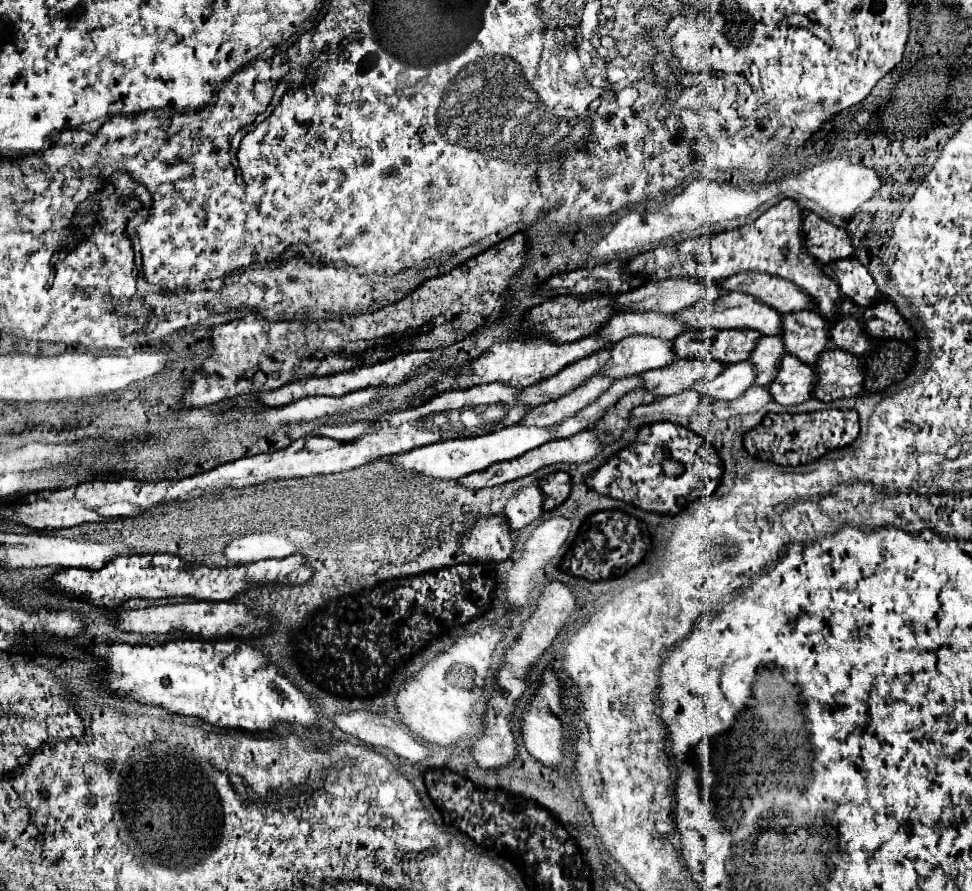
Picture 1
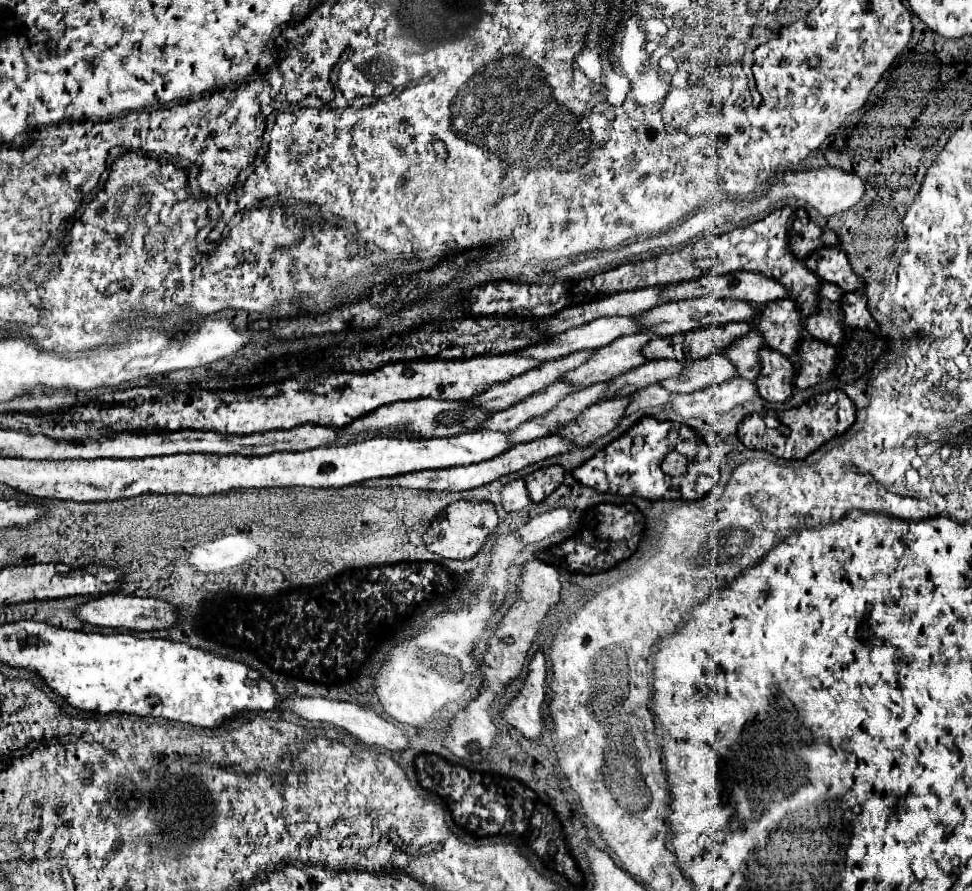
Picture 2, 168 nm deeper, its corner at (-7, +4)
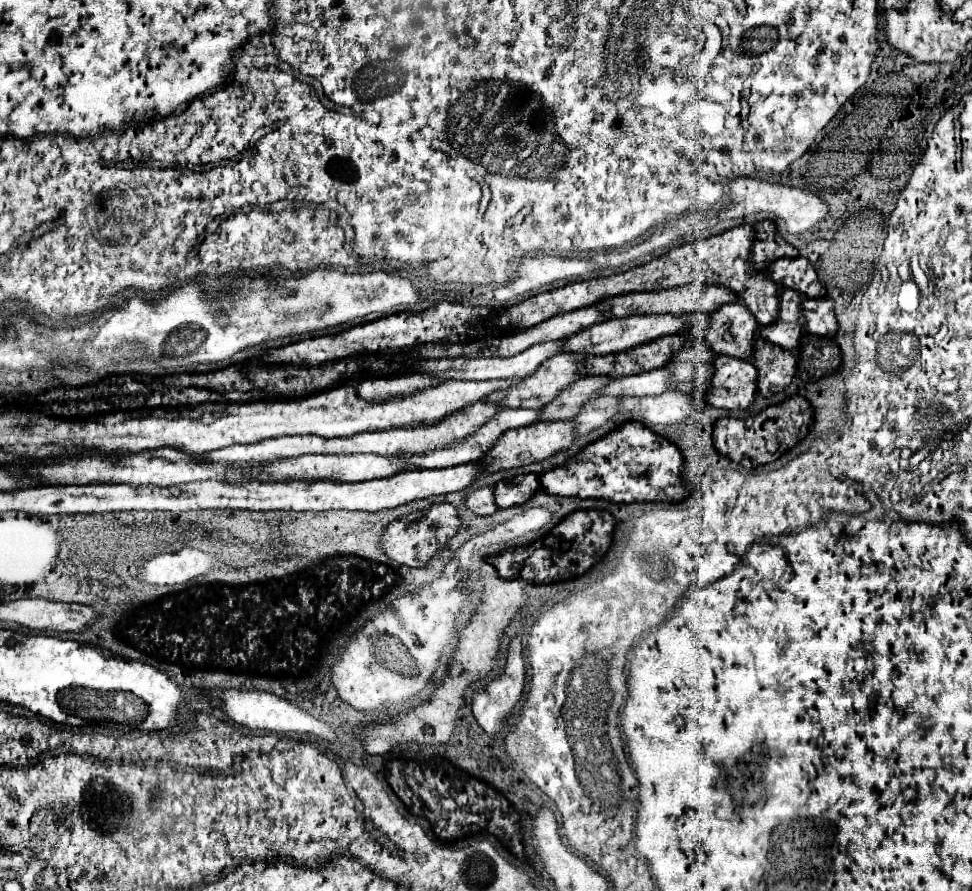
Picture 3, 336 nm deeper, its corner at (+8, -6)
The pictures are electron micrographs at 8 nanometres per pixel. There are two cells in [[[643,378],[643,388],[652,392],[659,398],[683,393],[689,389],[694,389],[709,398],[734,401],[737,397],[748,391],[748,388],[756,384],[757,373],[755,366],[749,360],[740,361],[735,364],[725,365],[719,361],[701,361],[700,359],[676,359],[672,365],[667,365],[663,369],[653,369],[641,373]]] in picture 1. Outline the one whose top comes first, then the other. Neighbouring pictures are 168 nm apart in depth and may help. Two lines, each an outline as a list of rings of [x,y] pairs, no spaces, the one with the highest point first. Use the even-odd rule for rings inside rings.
[[[676,359],[663,369],[641,373],[643,388],[659,398],[694,389],[700,380],[712,381],[724,371],[725,364],[719,361],[700,359]]]
[[[749,360],[725,365],[724,371],[712,381],[700,380],[694,390],[709,398],[734,401],[756,384],[755,366]]]

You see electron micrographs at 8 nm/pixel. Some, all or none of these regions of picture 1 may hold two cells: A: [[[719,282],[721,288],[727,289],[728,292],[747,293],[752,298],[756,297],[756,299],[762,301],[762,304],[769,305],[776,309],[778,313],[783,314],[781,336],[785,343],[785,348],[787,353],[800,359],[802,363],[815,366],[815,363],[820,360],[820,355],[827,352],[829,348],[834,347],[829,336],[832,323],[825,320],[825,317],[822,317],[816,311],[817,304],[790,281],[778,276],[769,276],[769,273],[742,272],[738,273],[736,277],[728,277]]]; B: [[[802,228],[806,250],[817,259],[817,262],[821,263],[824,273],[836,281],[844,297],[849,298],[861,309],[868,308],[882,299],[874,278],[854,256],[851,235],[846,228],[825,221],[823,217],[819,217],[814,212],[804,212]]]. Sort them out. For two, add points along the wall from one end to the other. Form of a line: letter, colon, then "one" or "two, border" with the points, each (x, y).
A: two, border (815, 311), (805, 308), (783, 314)
B: two, border (853, 256), (833, 260), (822, 265)

